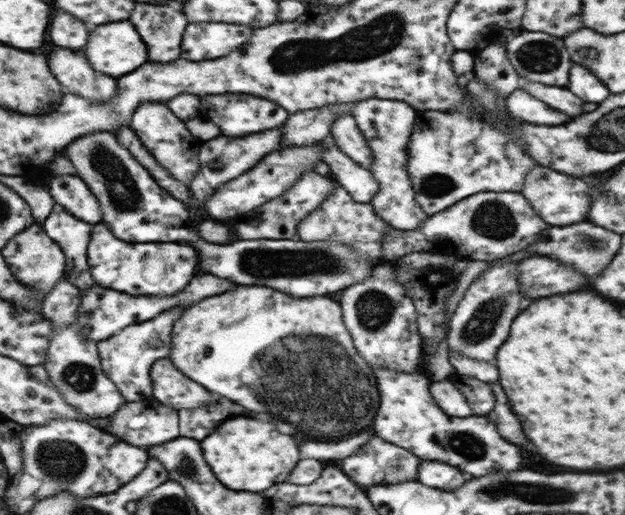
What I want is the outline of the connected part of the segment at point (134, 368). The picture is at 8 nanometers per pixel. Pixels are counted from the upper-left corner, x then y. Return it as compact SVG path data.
M186 305L174 307L153 319L130 325L106 340L97 341L102 371L118 386L127 402L138 402L153 396L153 383L149 376L151 365L160 358L168 359L170 356L172 326L184 312Z

